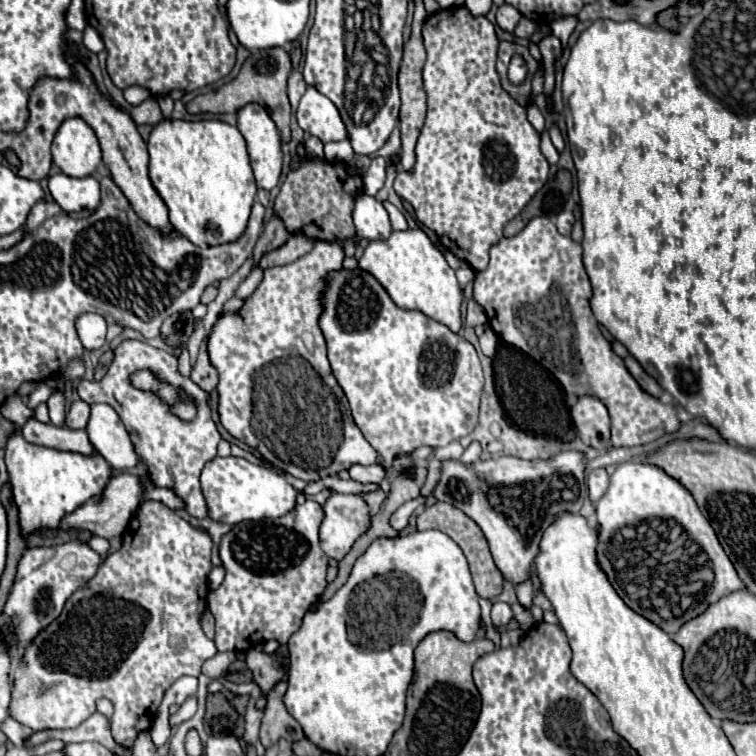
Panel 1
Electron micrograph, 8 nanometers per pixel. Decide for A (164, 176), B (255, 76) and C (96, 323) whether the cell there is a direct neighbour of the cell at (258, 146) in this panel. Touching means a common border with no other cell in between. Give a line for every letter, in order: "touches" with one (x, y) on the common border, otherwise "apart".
A: touches (248, 156)
B: touches (267, 112)
C: apart

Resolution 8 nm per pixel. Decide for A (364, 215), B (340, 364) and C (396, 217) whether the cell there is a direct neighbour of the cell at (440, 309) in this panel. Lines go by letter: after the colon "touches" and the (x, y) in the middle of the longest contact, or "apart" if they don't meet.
A: touches (382, 240)
B: touches (404, 308)
C: touches (401, 230)

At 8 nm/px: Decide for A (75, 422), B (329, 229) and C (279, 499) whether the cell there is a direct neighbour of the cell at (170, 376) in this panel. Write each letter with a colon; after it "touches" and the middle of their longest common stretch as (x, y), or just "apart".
A: touches (83, 399)
B: apart
C: touches (201, 485)

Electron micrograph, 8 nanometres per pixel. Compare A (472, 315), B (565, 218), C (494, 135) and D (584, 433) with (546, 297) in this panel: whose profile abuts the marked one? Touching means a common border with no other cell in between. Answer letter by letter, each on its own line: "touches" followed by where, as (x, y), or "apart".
A: touches (481, 308)
B: touches (558, 230)
C: touches (488, 255)
D: touches (607, 411)

